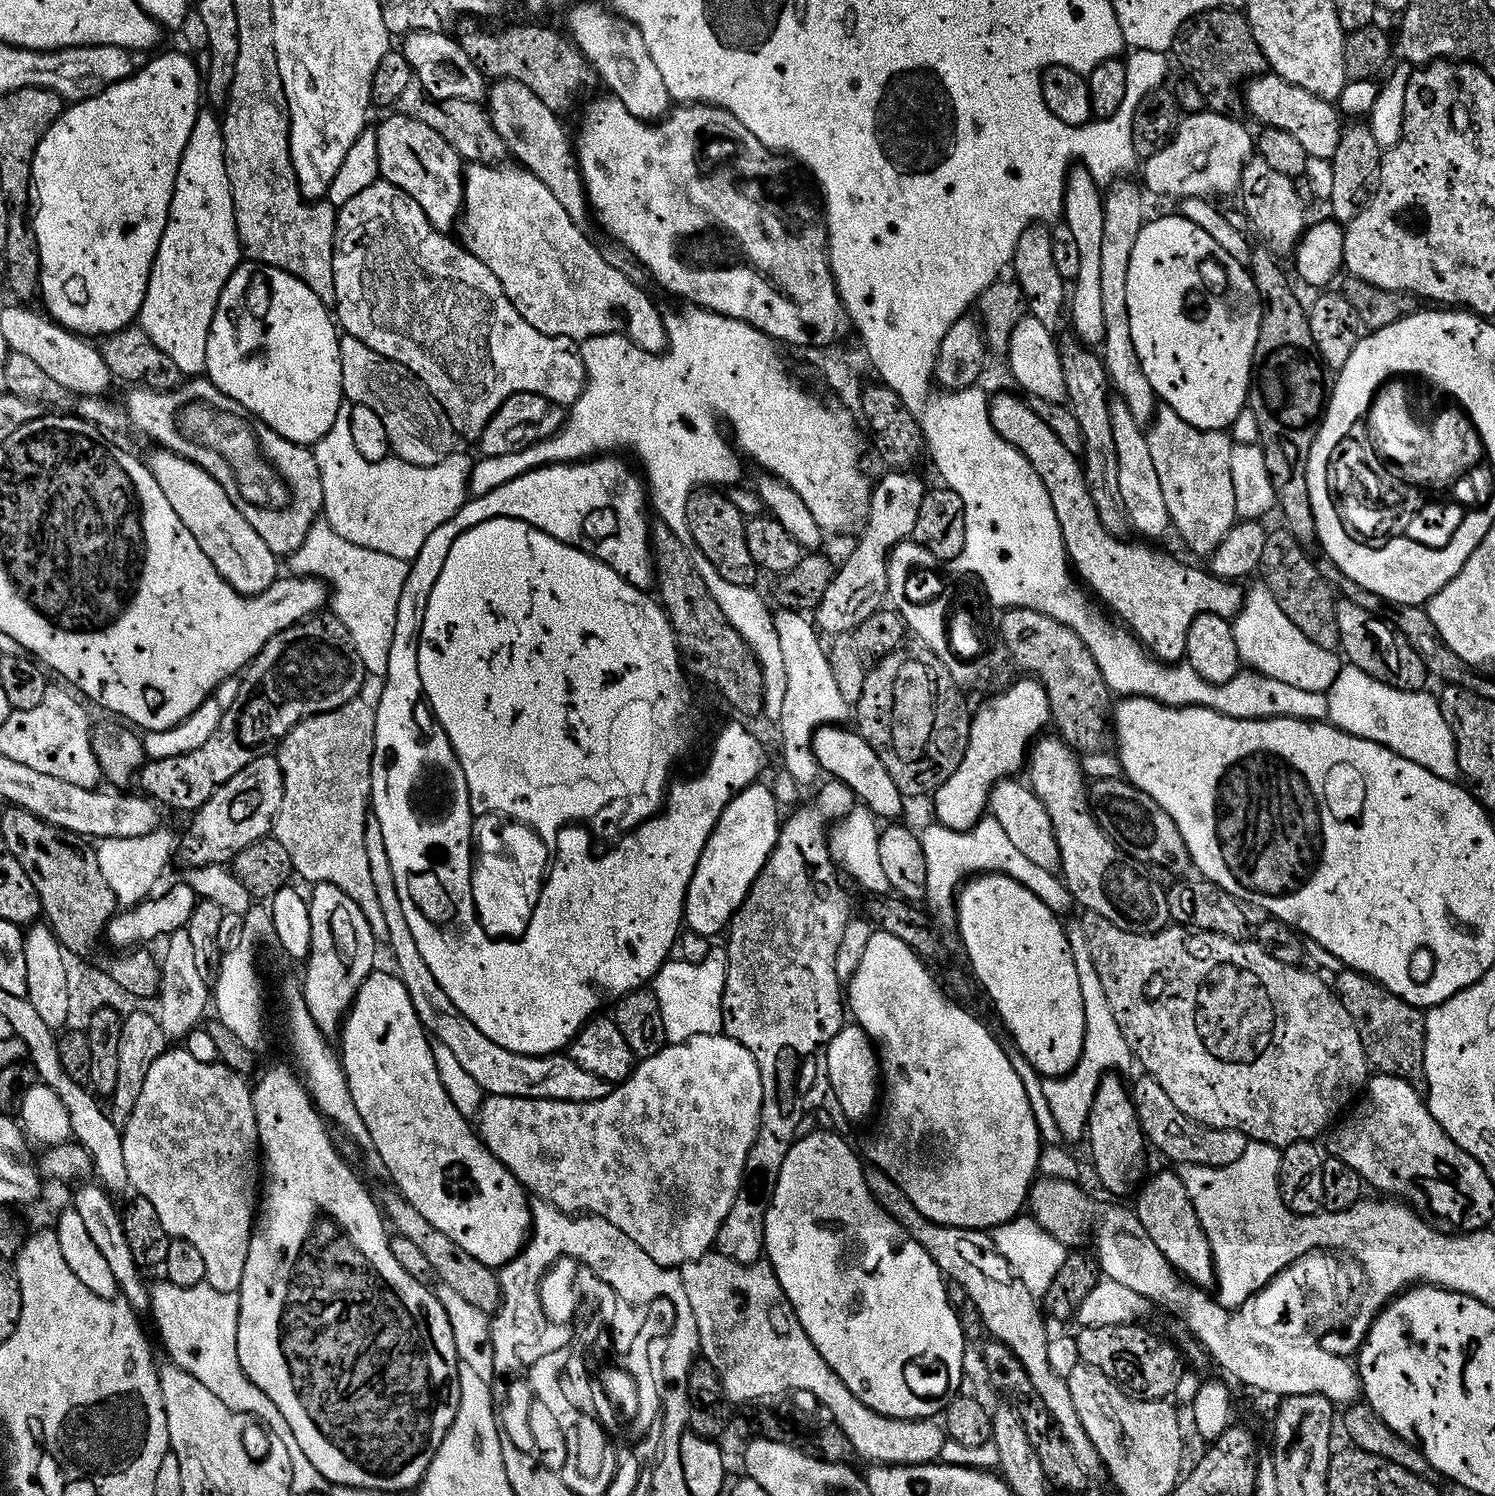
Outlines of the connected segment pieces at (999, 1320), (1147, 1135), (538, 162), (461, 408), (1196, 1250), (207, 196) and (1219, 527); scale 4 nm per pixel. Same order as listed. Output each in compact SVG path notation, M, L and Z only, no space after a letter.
M868 1166L864 1168L866 1186L870 1194L886 1211L895 1216L896 1221L934 1258L934 1262L940 1267L941 1273L947 1279L954 1279L961 1284L961 1293L977 1307L981 1315L984 1331L991 1339L1002 1342L1018 1358L1022 1370L1030 1377L1030 1383L1034 1385L1034 1391L1038 1398L1042 1398L1046 1410L1050 1410L1050 1418L1062 1430L1062 1438L1070 1446L1074 1454L1074 1464L1082 1466L1082 1470L1089 1477L1105 1475L1102 1458L1094 1450L1094 1444L1086 1435L1082 1422L1078 1422L1078 1412L1074 1410L1074 1402L1070 1399L1068 1381L1059 1376L1048 1358L1048 1341L1050 1331L1044 1325L1046 1316L1038 1307L1037 1297L1022 1282L1016 1279L1012 1268L992 1247L992 1238L987 1231L978 1228L955 1228L934 1222L919 1212L906 1198L906 1194L888 1175L880 1168Z
M1140 1074L1130 1084L1130 1095L1145 1141L1151 1147L1153 1144L1166 1159L1177 1160L1177 1165L1201 1164L1207 1168L1230 1166L1230 1162L1238 1162L1238 1158L1242 1158L1242 1150L1246 1150L1250 1142L1236 1128L1207 1128L1205 1124L1182 1114L1182 1110L1178 1110L1178 1106L1170 1102L1166 1090L1158 1086L1153 1076Z
M499 78L493 79L487 89L486 109L507 151L512 156L516 155L520 159L517 161L552 191L554 198L562 202L562 210L570 214L574 223L583 225L584 219L590 216L588 193L584 190L584 179L580 177L580 166L576 163L570 132L560 125L561 117L552 112L550 106L546 106L546 102L542 102L542 98L530 90L530 86L517 80Z
M383 178L366 186L366 190L362 190L362 194L350 198L350 202L339 205L336 257L334 258L334 286L336 287L334 316L339 327L347 335L358 338L358 342L366 342L366 346L370 346L370 350L378 350L378 354L406 366L414 373L420 379L420 383L428 389L430 395L440 403L442 410L446 410L457 437L464 439L465 436L472 442L479 441L484 427L490 422L490 418L496 413L498 406L502 406L502 402L506 402L506 398L519 392L542 394L556 404L571 406L584 392L586 383L579 343L565 336L547 336L534 330L534 326L530 326L530 322L526 322L526 318L522 318L522 314L518 314L518 310L514 310L510 298L506 298L498 278L494 278L490 269L473 252L468 251L463 243L456 241L455 244L450 237L451 235L432 227L422 206L418 206L418 202L414 202L414 198L410 198L410 194L406 194L398 186L394 186Z
M1164 1170L1148 1176L1137 1189L1135 1198L1132 1209L1136 1217L1173 1268L1196 1287L1211 1287L1215 1283L1213 1254L1179 1173Z
M201 110L194 130L190 130L186 150L182 150L166 230L158 242L138 317L139 327L162 354L170 354L185 377L196 378L204 372L210 322L218 298L241 260L230 178L226 178L222 120L215 111Z
M1165 403L1151 413L1146 435L1171 527L1190 551L1207 557L1238 519L1229 476L1233 441L1227 431L1190 426Z

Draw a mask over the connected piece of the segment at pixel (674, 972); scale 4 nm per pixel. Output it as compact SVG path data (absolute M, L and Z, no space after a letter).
M712 946L706 960L697 965L681 958L669 958L657 970L654 991L658 998L658 1010L662 1010L662 1026L666 1030L668 1044L686 1044L695 1036L714 1036L721 1031L722 994L727 969L727 951L723 947Z

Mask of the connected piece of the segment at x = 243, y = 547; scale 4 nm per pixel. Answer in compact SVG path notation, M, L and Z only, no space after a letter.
M157 447L155 451L146 456L148 469L154 474L154 482L162 486L162 494L166 494L166 502L170 502L174 514L182 518L182 526L186 526L186 530L194 534L194 542L202 546L202 554L214 562L221 578L241 596L265 592L278 579L276 553L258 538L258 530L246 522L224 487L202 470L202 466L167 448Z

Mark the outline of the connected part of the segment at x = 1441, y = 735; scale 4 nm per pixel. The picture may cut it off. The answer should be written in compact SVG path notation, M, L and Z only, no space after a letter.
M1348 666L1334 678L1327 694L1328 720L1337 728L1378 742L1402 754L1402 758L1410 758L1410 762L1426 766L1426 770L1438 778L1456 780L1459 777L1452 731L1446 718L1442 718L1440 701L1433 693L1431 696L1428 690L1398 690L1370 678L1370 674L1362 670Z

